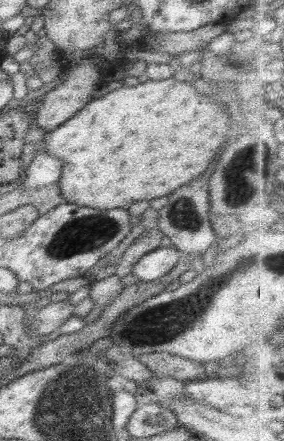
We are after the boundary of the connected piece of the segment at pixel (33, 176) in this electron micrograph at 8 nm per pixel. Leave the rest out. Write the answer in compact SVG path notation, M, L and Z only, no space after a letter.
M39 145L32 156L32 161L28 166L24 184L18 187L37 190L50 184L58 184L62 176L62 164L64 161L50 154L42 145Z

